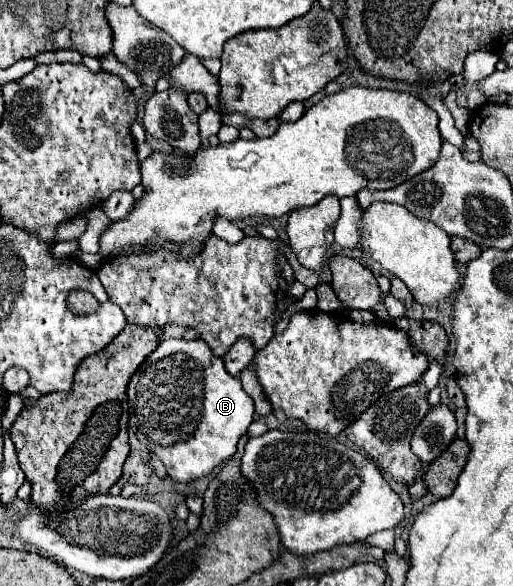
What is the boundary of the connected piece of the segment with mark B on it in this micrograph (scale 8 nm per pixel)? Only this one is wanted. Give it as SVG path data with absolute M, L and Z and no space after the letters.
M165 339L135 371L127 385L129 395L129 427L133 435L153 451L167 467L167 473L177 483L189 483L213 473L223 461L233 457L237 441L253 421L253 399L243 391L241 381L225 371L203 339Z

